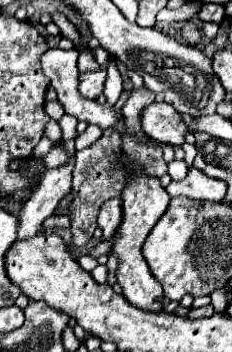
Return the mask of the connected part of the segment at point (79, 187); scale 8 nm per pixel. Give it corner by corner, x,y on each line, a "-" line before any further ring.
107,129
99,141
95,141
91,147
77,151
75,155
75,169
73,169
73,189
71,189
71,203
69,203
69,219
71,219
71,245
77,249
83,249
87,241
93,237
93,231
97,229
97,213
103,201
117,197
123,187
123,175
115,167
111,169
113,161
117,159
121,151
121,135
113,129

